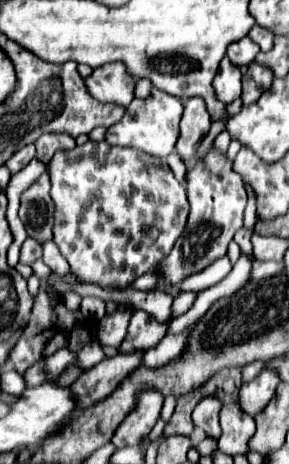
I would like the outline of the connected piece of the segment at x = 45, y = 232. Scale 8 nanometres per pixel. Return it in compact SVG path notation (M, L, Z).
M41 174L41 178L21 196L19 218L27 228L27 234L39 242L51 240L53 234L53 214L55 204L51 202L51 180L49 174Z

